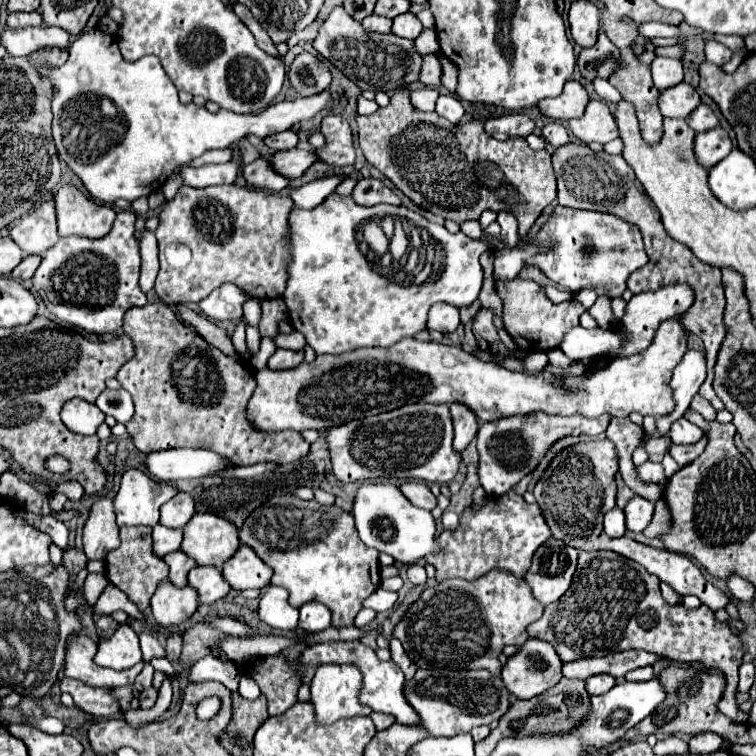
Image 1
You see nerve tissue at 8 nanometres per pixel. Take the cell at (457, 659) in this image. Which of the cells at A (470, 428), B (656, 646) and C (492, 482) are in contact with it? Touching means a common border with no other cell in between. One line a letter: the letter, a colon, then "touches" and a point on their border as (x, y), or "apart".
A: apart
B: touches (533, 622)
C: apart

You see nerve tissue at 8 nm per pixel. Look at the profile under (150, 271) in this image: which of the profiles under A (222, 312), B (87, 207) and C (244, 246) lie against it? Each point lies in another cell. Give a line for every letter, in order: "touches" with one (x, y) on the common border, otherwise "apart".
A: apart
B: apart
C: touches (158, 259)

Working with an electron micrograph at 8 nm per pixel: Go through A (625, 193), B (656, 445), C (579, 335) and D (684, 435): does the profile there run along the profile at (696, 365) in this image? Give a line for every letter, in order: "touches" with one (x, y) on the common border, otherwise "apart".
A: touches (705, 371)
B: touches (659, 437)
C: apart
D: touches (672, 424)

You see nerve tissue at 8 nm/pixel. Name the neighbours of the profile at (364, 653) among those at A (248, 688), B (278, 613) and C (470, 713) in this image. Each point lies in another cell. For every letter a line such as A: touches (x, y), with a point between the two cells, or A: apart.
A: apart
B: apart
C: touches (410, 704)

